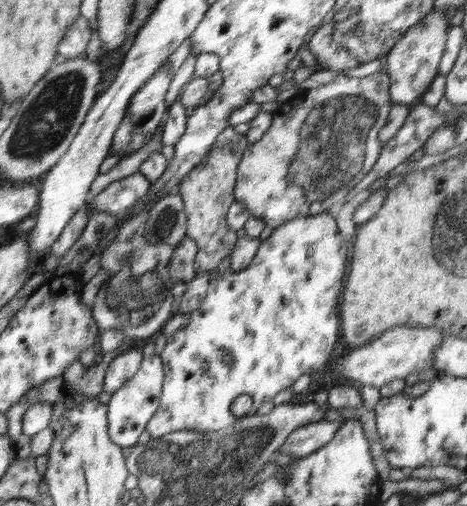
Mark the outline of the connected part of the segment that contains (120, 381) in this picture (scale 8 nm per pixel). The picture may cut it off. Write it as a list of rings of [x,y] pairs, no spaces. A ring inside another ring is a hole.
[[[133,347],[118,354],[107,367],[103,390],[106,393],[118,391],[137,372],[143,357],[141,349]]]

